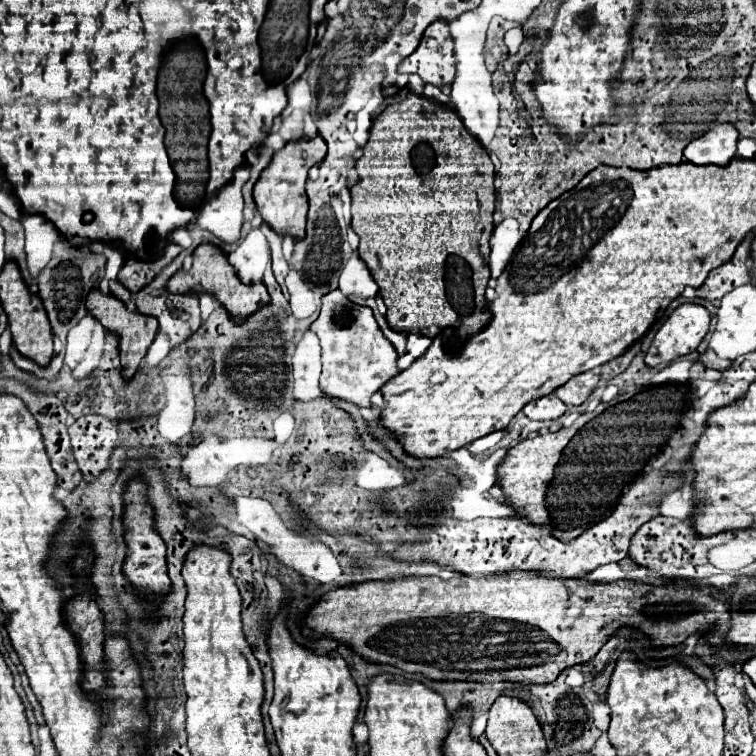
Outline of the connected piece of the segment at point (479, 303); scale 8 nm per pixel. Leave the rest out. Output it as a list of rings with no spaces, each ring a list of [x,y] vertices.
[[[411,90],[399,102],[397,102],[399,94],[393,94],[389,98],[393,102],[387,104],[385,110],[373,118],[373,126],[369,130],[369,140],[363,146],[363,156],[357,160],[357,166],[355,166],[357,174],[359,174],[359,182],[351,186],[351,214],[353,214],[351,226],[353,226],[355,234],[359,236],[359,256],[367,264],[375,282],[381,288],[379,294],[383,296],[383,302],[387,306],[387,322],[393,330],[421,332],[425,336],[435,338],[445,328],[455,328],[459,338],[469,338],[469,334],[479,332],[489,320],[489,314],[485,310],[485,288],[489,282],[489,236],[493,230],[493,210],[495,210],[493,162],[491,162],[487,150],[483,150],[483,146],[479,146],[479,142],[475,142],[475,138],[471,138],[471,134],[467,134],[467,128],[463,126],[455,108],[439,106],[439,102],[431,102],[429,98],[423,98],[421,94],[415,94]]]

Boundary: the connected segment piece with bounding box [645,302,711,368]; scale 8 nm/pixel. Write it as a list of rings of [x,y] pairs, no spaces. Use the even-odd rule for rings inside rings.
[[[687,302],[673,310],[667,322],[653,338],[649,352],[645,354],[647,366],[661,368],[671,360],[693,352],[709,330],[709,312],[705,306]]]

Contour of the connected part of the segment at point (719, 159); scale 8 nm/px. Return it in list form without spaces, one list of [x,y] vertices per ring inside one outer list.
[[[725,122],[709,130],[707,134],[695,138],[683,152],[685,160],[693,164],[717,164],[725,166],[735,156],[735,146],[739,140],[739,132],[735,124]]]

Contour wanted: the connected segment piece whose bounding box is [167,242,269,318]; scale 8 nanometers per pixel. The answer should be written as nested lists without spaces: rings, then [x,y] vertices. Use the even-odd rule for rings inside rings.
[[[209,242],[201,244],[195,248],[193,252],[193,264],[189,270],[181,268],[175,276],[169,278],[167,282],[167,290],[175,292],[175,294],[183,294],[187,290],[193,292],[211,292],[217,296],[217,300],[235,316],[235,318],[243,318],[251,312],[255,312],[261,304],[269,302],[269,294],[263,282],[257,284],[243,284],[235,272],[235,268],[229,264],[227,256],[223,254],[223,250],[219,246],[213,246]]]

